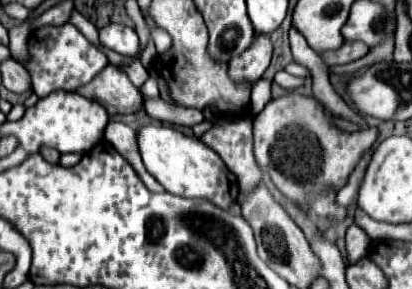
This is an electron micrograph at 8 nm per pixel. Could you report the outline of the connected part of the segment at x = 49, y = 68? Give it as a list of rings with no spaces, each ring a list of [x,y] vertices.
[[[73,24],[63,26],[41,26],[31,32],[29,40],[29,58],[23,62],[23,66],[29,70],[33,78],[33,92],[39,98],[49,96],[53,90],[77,90],[85,84],[89,84],[107,64],[107,56],[97,50]]]

